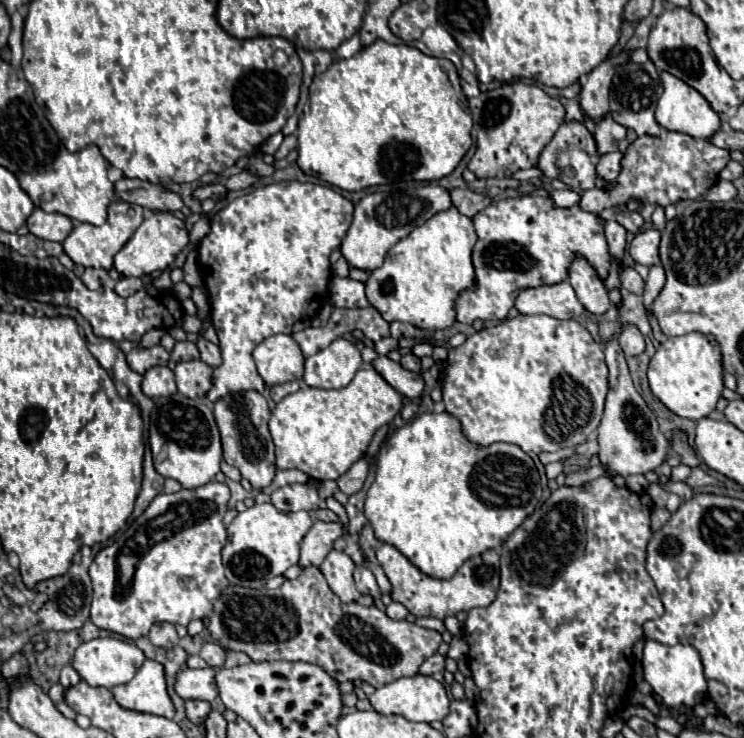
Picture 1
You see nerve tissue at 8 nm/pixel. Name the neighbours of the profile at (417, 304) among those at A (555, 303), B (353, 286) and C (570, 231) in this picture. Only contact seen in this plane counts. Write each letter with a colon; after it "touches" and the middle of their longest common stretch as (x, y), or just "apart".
A: apart
B: touches (365, 295)
C: touches (473, 268)

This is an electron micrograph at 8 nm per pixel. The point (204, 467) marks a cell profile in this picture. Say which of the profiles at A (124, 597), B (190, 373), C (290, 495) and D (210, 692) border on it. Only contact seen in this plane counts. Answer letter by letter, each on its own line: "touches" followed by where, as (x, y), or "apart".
A: touches (198, 486)
B: touches (190, 398)
C: apart
D: apart

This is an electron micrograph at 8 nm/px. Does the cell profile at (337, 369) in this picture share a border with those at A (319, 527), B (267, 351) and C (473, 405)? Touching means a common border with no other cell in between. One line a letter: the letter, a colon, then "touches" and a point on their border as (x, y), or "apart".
A: apart
B: touches (304, 369)
C: apart

